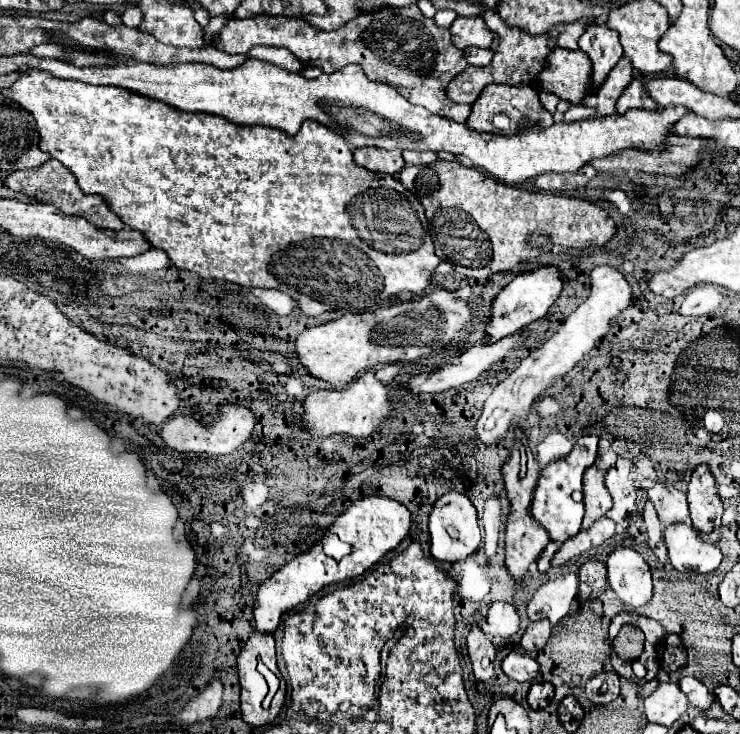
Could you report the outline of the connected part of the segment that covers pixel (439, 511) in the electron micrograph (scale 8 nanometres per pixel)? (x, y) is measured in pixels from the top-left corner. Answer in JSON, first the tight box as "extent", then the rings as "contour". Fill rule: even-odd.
{"extent":[429,492,481,562],"contour":[[[449,492],[441,496],[429,516],[429,532],[431,532],[431,554],[439,562],[457,562],[471,556],[481,542],[481,530],[477,524],[477,510],[465,494]]]}

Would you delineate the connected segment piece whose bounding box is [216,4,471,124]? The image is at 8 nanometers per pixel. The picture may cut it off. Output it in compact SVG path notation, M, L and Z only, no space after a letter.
M409 4L407 8L381 8L367 12L331 32L307 24L303 18L253 16L243 20L233 16L219 34L216 47L229 54L249 54L249 50L257 44L287 48L301 64L319 66L325 74L333 74L347 64L359 64L365 76L371 80L385 82L411 104L423 106L431 114L447 116L459 124L463 124L471 112L469 106L453 104L445 96L447 84L469 66L465 54L451 42L449 30L439 28L433 18L423 16L417 4Z

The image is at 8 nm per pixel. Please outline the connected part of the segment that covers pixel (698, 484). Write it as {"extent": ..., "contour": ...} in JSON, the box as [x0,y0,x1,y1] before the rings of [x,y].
{"extent":[689,466,723,534],"contour":[[[699,466],[689,482],[689,510],[693,528],[701,534],[709,534],[713,528],[721,526],[723,502],[715,492],[715,480],[707,466]]]}

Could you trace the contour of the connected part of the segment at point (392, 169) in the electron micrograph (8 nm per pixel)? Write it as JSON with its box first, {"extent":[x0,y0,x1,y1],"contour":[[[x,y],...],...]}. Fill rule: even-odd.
{"extent":[353,148,405,176],"contour":[[[357,148],[357,150],[353,150],[353,158],[355,158],[355,164],[359,164],[367,170],[385,172],[391,176],[405,166],[399,150],[387,152],[381,148]]]}

